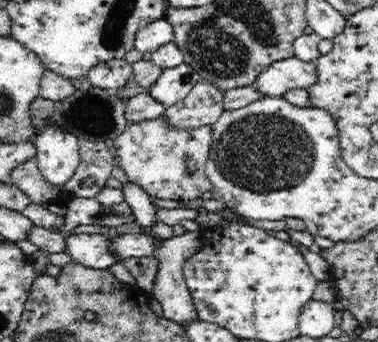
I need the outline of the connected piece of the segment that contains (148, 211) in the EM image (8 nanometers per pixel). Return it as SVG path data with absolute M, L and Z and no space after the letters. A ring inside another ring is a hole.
M130 181L122 184L122 193L126 204L134 213L135 222L142 227L143 234L152 236L152 227L159 220L153 196L148 195L140 185Z

